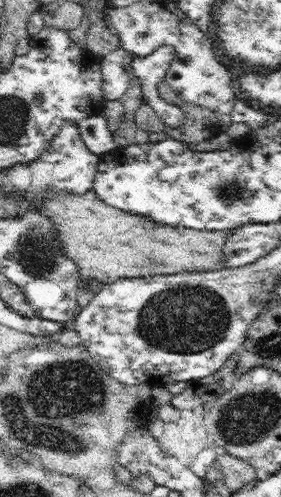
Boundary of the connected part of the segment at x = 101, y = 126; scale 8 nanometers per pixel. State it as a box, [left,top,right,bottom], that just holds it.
[78,115,117,156]

